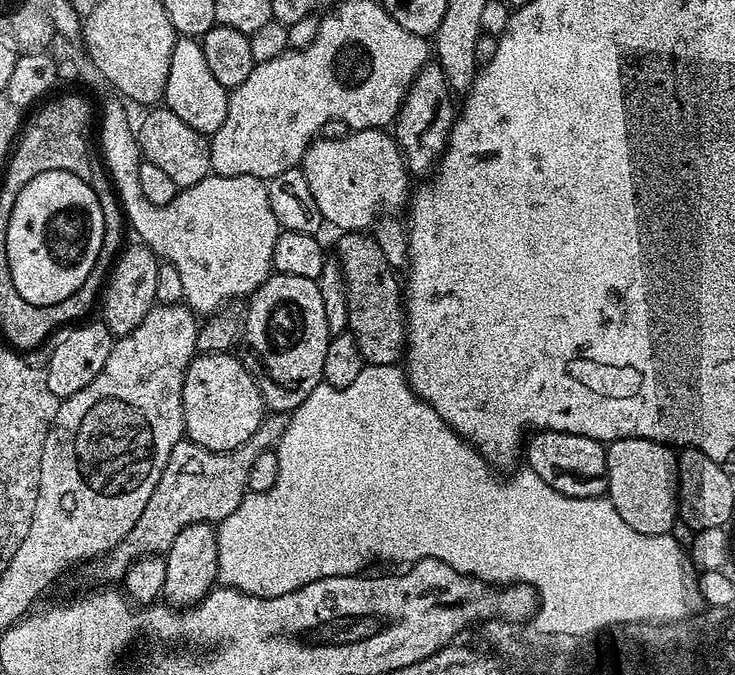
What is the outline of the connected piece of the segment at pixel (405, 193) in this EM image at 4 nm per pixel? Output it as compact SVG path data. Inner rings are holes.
M357 128L349 131L348 136L341 140L317 138L304 151L302 167L306 182L310 186L310 194L314 194L314 202L318 202L318 210L322 214L324 224L333 224L334 227L340 228L341 233L371 229L385 210L392 214L399 213L410 200L408 166L404 163L404 156L396 144L395 135L382 128Z

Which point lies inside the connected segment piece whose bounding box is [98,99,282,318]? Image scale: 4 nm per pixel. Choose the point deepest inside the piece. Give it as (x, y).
(220, 233)

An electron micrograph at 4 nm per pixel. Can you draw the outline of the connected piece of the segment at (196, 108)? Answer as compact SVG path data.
M180 36L174 46L174 54L170 54L170 74L166 74L163 103L167 108L178 114L186 126L210 138L220 129L222 122L226 122L228 93L229 89L224 88L210 71L203 43L190 36Z

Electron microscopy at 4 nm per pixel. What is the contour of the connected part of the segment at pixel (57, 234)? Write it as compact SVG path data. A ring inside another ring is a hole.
M62 170L30 178L10 210L6 230L6 258L18 294L31 304L57 304L70 298L86 282L103 237L102 206L82 178Z

